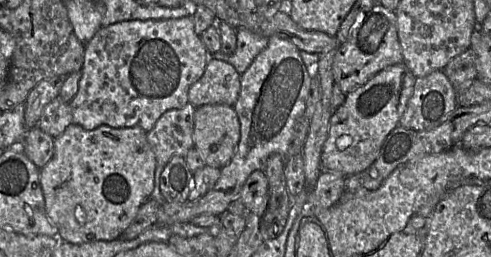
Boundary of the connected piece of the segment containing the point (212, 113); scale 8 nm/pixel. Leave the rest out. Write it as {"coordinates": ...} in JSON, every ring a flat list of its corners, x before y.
{"coordinates":[[224,104,197,107,193,139,206,165,220,169,227,165,240,140,240,122,234,107]]}

